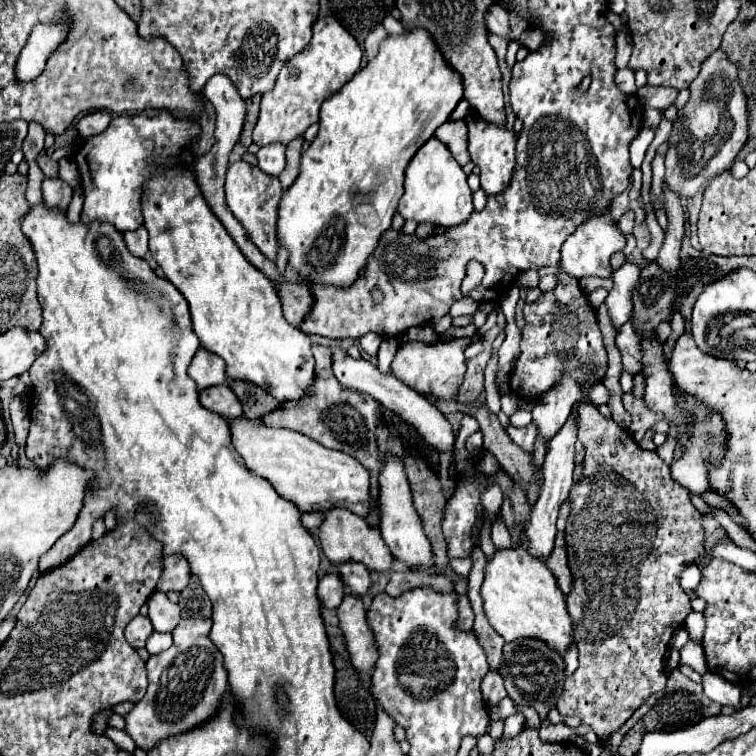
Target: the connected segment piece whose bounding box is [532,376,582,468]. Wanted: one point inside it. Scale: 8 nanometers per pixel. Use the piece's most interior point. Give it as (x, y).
(553, 408)

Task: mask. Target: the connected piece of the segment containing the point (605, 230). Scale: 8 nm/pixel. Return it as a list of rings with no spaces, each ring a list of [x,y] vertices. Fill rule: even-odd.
[[[604,210],[604,214],[598,214],[598,218],[588,218],[588,222],[582,222],[576,232],[572,232],[564,246],[562,246],[562,260],[560,260],[560,270],[584,278],[584,276],[600,276],[608,278],[612,274],[610,258],[614,252],[624,250],[626,246],[626,234],[620,232],[618,222],[612,218],[610,210]]]

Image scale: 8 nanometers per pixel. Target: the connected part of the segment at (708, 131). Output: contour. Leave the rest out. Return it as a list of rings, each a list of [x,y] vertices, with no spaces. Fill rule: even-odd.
[[[724,50],[712,52],[700,74],[690,84],[690,100],[672,128],[670,148],[666,152],[666,180],[672,192],[686,198],[694,196],[708,178],[732,166],[736,154],[748,138],[748,104],[738,80],[736,64],[728,60]]]

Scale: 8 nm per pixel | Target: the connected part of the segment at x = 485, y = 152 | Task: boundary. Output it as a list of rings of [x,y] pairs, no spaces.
[[[468,114],[466,124],[468,124],[468,152],[470,160],[480,168],[480,186],[488,196],[498,194],[510,184],[514,172],[516,134],[506,126],[488,126],[482,118],[478,118],[478,114]]]

